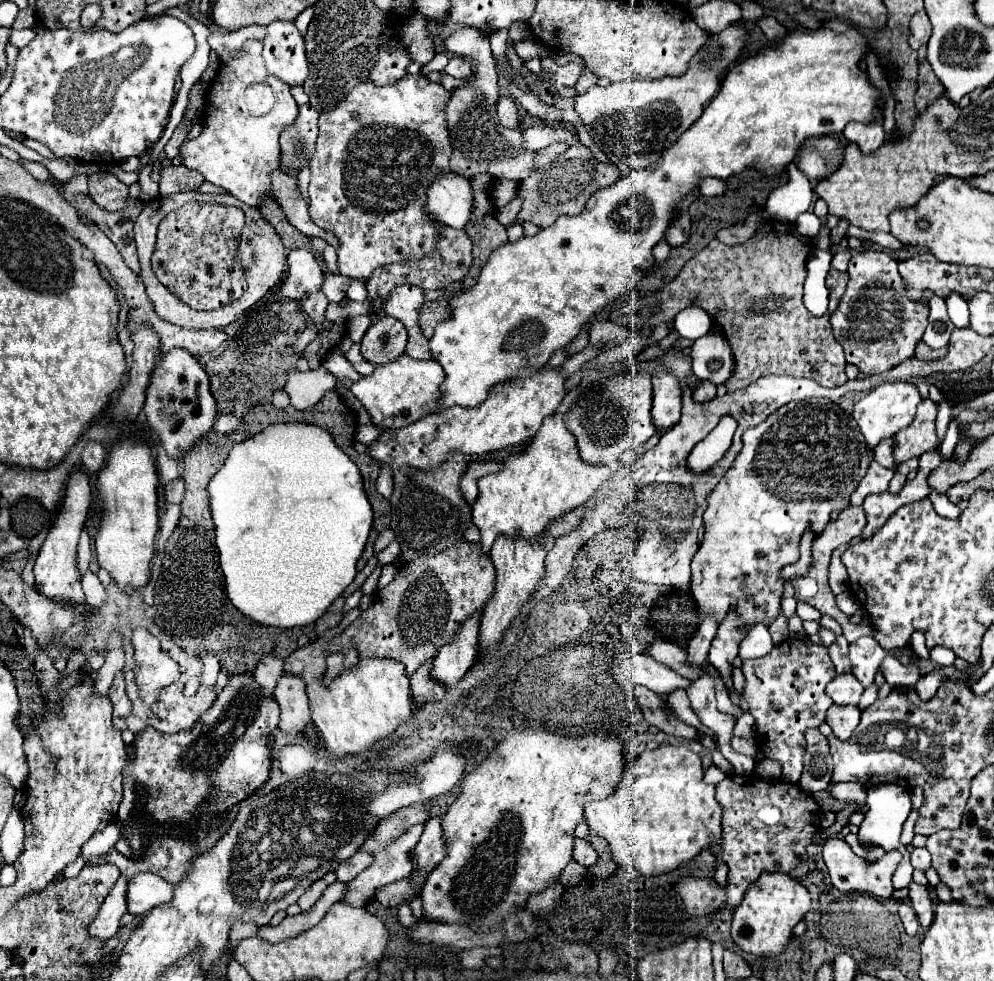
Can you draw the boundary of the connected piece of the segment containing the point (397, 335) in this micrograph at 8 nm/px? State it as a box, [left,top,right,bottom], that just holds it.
[361,316,407,366]

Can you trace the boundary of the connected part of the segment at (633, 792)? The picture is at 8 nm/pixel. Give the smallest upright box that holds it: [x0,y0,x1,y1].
[585,746,721,876]

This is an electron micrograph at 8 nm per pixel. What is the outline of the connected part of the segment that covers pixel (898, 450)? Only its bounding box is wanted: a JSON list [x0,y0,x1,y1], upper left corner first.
[893,398,937,466]

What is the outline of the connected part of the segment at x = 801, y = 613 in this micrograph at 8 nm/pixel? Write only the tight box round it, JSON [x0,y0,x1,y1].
[796,602,821,621]

